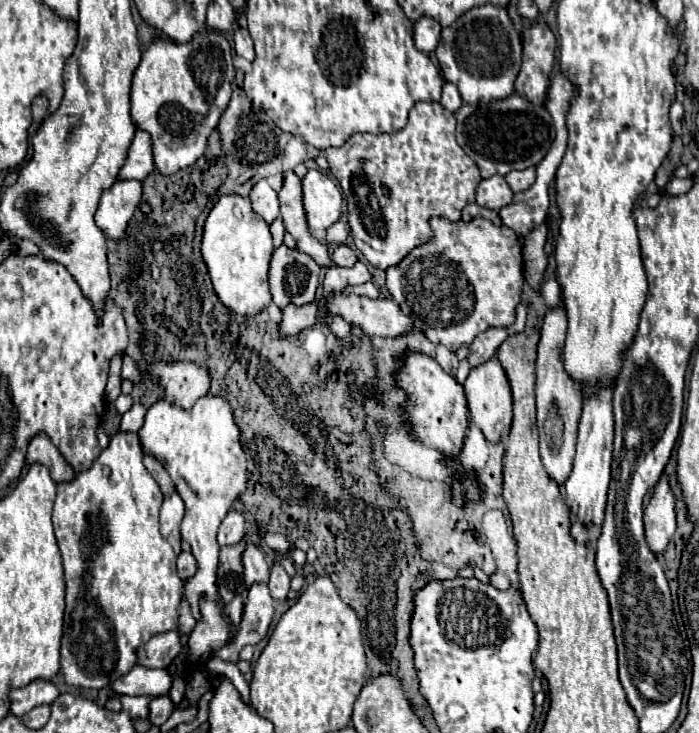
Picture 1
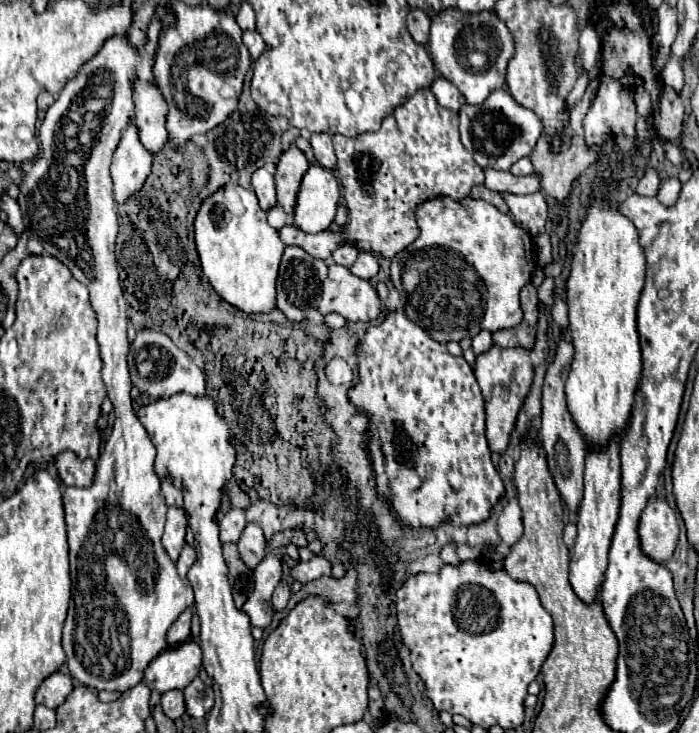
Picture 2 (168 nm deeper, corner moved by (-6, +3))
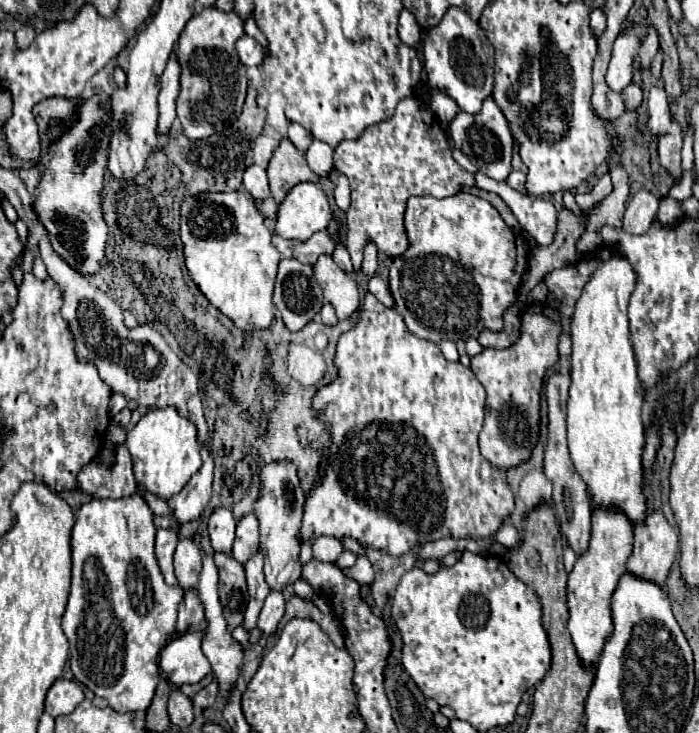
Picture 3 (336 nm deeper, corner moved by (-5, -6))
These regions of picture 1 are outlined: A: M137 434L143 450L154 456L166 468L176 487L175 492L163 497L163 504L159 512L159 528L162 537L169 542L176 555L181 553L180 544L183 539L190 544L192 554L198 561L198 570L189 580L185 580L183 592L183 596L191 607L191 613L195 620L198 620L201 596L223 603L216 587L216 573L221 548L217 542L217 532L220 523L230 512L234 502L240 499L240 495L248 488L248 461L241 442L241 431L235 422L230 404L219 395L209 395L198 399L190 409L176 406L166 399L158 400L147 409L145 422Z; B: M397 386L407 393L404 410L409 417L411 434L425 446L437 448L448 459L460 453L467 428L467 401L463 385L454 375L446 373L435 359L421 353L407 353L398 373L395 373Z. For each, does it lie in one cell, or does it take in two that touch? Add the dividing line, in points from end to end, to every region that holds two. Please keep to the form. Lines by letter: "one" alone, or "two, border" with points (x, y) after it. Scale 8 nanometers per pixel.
A: two, border (177, 490), (184, 505), (180, 523), (181, 538)
B: one

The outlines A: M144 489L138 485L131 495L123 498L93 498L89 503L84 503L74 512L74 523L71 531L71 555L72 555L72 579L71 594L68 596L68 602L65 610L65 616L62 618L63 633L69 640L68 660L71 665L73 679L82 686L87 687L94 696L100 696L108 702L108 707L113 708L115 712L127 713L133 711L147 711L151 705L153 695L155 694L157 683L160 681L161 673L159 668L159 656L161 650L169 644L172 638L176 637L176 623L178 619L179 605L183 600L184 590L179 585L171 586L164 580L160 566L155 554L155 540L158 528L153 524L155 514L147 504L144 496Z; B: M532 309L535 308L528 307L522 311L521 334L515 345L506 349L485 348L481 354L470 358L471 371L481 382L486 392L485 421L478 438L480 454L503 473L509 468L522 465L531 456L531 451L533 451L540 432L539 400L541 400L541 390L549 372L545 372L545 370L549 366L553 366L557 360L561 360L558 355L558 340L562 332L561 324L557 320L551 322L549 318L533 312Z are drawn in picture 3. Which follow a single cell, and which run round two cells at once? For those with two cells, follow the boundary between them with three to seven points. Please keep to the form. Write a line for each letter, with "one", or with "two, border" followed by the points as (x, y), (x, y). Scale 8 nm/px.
A: one
B: one

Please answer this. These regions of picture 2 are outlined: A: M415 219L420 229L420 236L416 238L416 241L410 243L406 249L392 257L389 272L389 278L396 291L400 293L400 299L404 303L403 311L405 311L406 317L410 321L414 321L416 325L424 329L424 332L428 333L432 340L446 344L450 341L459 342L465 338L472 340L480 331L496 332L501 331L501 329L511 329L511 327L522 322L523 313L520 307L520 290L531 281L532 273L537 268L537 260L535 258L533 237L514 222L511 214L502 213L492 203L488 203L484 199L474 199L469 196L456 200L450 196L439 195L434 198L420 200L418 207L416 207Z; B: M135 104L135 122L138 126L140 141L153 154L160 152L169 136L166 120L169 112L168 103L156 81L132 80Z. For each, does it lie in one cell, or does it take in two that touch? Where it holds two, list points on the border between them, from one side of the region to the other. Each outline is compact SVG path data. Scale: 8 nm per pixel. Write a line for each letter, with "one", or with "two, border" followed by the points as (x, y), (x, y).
A: one
B: one

